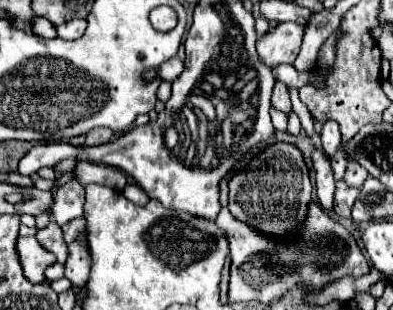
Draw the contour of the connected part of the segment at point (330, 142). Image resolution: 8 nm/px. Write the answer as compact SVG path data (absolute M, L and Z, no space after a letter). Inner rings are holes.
M325 121L323 123L323 131L321 131L321 139L323 139L323 149L329 155L335 155L335 151L339 149L339 143L341 143L339 125L335 121Z

